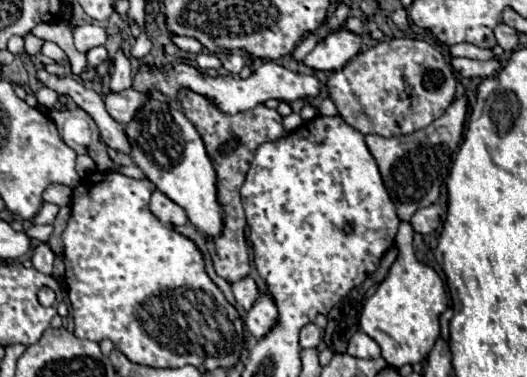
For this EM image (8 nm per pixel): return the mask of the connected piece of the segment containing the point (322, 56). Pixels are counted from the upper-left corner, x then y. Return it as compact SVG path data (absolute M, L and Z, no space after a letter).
M346 27L330 33L322 39L306 57L304 65L318 69L318 71L338 71L342 69L352 57L360 53L362 35L348 31Z

